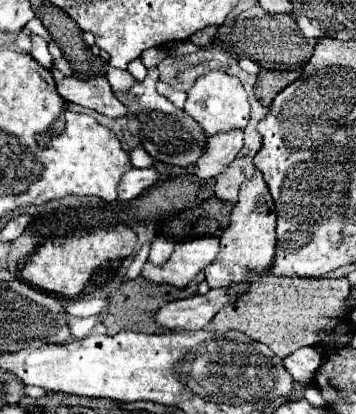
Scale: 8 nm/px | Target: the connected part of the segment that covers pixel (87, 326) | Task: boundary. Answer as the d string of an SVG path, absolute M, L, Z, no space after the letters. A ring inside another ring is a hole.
M66 314L66 318L70 320L68 326L70 326L70 330L72 330L72 334L74 334L76 338L86 338L88 332L100 322L98 316L90 316L90 318L72 318L72 316Z

